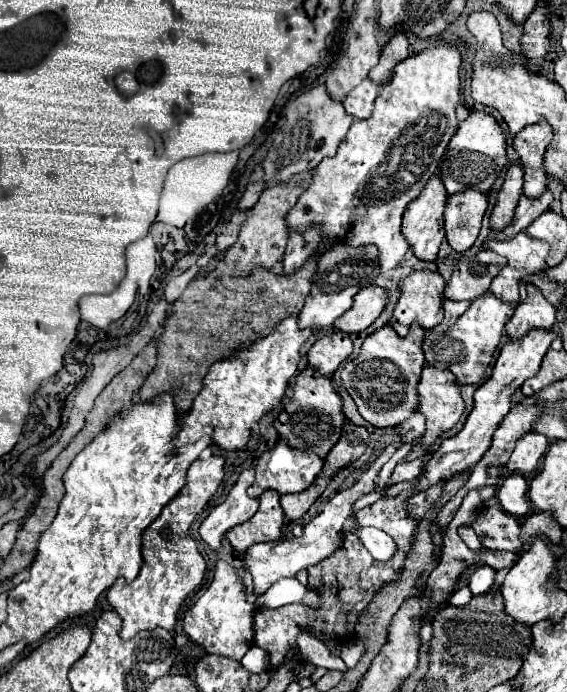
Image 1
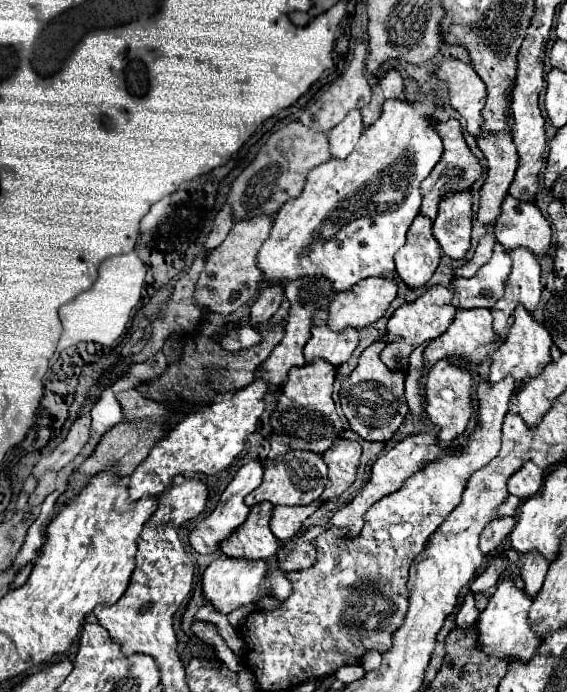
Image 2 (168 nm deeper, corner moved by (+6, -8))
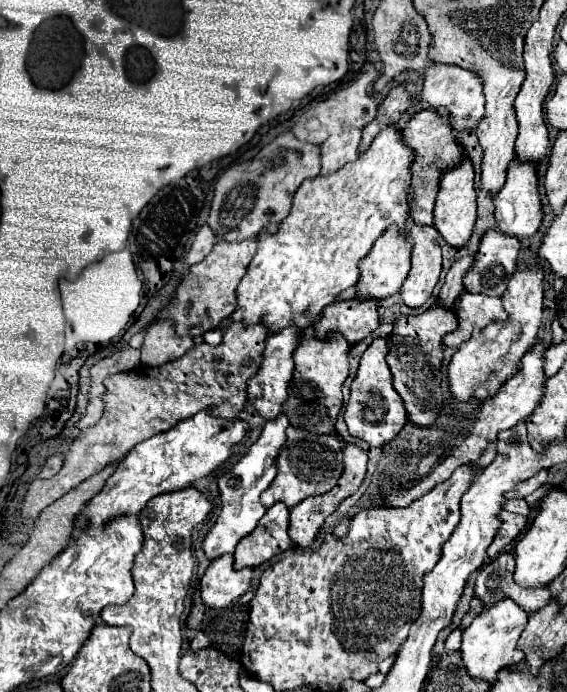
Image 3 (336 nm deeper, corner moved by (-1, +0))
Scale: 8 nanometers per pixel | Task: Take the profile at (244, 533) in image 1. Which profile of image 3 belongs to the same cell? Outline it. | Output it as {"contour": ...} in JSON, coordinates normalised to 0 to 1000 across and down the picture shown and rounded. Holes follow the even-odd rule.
{"contour":[[[503,728],[478,731],[457,751],[457,760],[443,775],[429,777],[414,795],[414,824],[450,821],[478,809],[481,803],[510,795],[517,789],[510,772],[510,734]]]}

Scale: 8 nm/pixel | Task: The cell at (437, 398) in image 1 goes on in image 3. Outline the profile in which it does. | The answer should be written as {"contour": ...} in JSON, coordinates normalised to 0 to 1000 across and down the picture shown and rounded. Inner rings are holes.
{"contour":[[[915,390],[894,408],[894,422],[884,428],[887,448],[894,451],[891,462],[869,462],[859,474],[838,480],[831,491],[817,494],[813,503],[799,512],[792,526],[792,564],[810,578],[827,575],[866,575],[891,549],[912,538],[912,526],[922,517],[947,486],[958,451],[958,390]]]}

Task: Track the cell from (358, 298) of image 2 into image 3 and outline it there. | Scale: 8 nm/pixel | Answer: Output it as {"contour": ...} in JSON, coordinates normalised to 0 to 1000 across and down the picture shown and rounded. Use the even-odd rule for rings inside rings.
{"contour":[[[686,327],[675,341],[658,353],[654,364],[640,373],[640,393],[630,408],[630,428],[633,431],[679,431],[707,419],[711,405],[721,393],[721,370],[725,353],[718,347],[718,335],[704,332],[700,327]]]}

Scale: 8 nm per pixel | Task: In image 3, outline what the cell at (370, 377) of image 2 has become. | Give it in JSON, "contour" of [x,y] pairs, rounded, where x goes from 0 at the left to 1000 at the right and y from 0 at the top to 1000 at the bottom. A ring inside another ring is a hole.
{"contour":[[[675,488],[658,491],[658,497],[640,509],[630,543],[619,555],[619,578],[612,581],[612,590],[608,590],[608,610],[612,610],[616,627],[633,636],[644,636],[651,645],[686,642],[718,613],[711,581],[704,578],[704,569],[690,561],[690,540],[679,523],[683,509],[686,503]]]}

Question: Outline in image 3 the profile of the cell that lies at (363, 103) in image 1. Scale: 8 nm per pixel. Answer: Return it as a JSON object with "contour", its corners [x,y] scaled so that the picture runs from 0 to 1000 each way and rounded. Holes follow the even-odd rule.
{"contour":[[[633,185],[580,197],[566,208],[566,249],[563,249],[563,254],[591,251],[608,237],[626,234],[633,202],[637,202],[637,188]]]}

